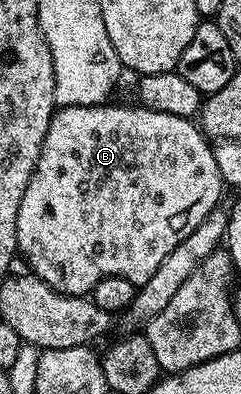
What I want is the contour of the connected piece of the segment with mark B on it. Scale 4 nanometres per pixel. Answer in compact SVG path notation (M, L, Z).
M101 104L98 106L62 106L57 109L50 120L50 128L46 132L46 140L42 144L42 152L38 156L38 164L30 176L30 184L26 184L26 192L22 196L22 204L18 208L18 222L16 224L16 248L19 257L28 261L27 269L41 278L50 289L58 294L69 296L84 296L92 292L104 278L122 277L139 288L144 286L168 256L188 236L194 232L212 210L221 205L220 186L222 179L220 169L216 163L215 149L209 139L202 133L195 121L179 118L166 112L146 110L139 104L133 106L112 106Z

